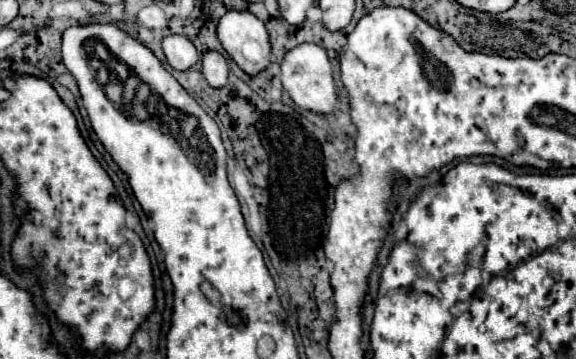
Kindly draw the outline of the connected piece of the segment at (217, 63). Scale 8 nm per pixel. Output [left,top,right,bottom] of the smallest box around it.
[203,51,227,89]

